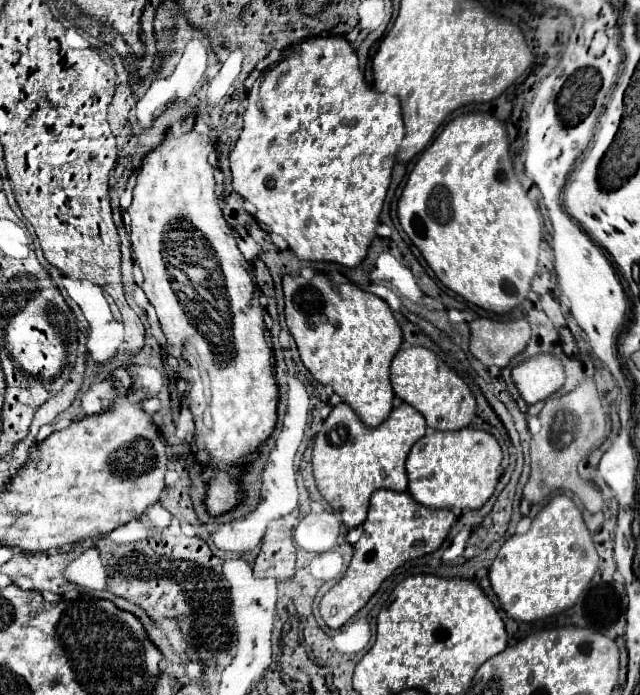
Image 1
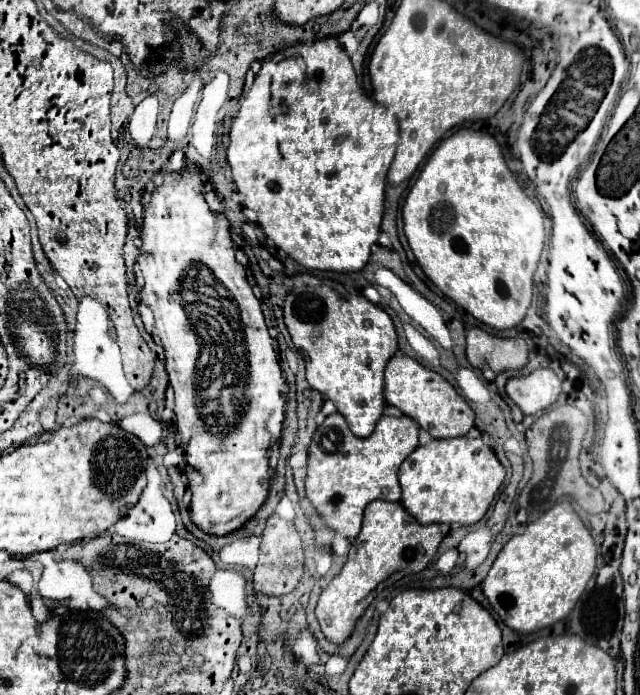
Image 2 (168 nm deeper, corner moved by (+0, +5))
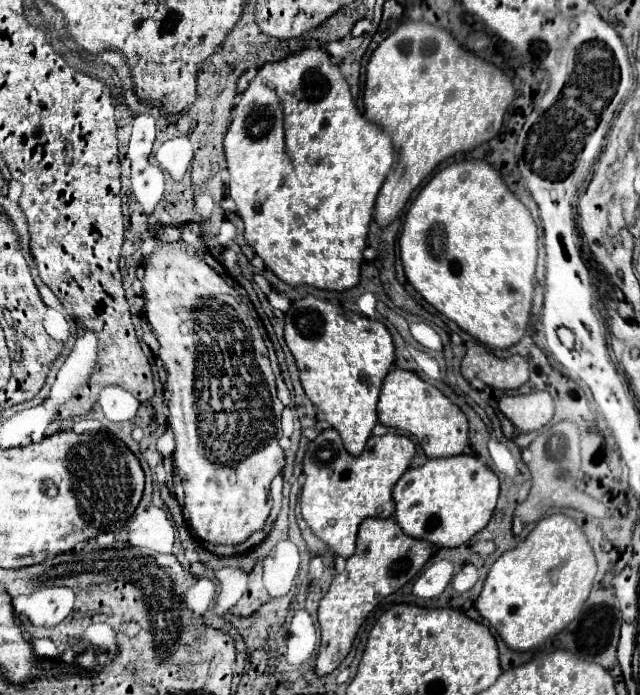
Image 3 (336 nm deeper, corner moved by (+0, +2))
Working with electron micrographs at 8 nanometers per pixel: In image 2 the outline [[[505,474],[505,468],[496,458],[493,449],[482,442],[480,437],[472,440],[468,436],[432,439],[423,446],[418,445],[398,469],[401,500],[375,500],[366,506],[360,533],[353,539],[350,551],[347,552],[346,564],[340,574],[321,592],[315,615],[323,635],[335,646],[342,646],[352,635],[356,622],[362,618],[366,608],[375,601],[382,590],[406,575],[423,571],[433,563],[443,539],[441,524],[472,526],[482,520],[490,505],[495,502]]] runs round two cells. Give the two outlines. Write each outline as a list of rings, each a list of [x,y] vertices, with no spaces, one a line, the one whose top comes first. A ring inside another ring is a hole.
[[[468,436],[432,439],[418,448],[402,462],[398,469],[401,489],[399,502],[422,526],[461,524],[472,526],[482,520],[495,502],[505,477],[505,468],[493,449],[482,439]]]
[[[399,501],[370,502],[364,510],[360,533],[347,552],[346,564],[321,592],[315,608],[323,635],[335,646],[342,646],[352,635],[356,622],[382,590],[433,563],[443,539],[440,531],[440,525],[418,524]]]

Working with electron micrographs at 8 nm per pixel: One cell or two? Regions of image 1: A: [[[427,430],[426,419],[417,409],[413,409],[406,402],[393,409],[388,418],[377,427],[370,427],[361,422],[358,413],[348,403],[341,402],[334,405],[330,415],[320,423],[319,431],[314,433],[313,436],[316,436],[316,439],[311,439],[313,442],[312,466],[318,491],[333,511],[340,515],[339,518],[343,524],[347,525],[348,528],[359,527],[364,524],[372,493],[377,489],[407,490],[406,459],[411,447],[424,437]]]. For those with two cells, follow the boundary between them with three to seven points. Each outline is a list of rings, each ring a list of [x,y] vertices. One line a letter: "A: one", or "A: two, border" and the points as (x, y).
A: one

